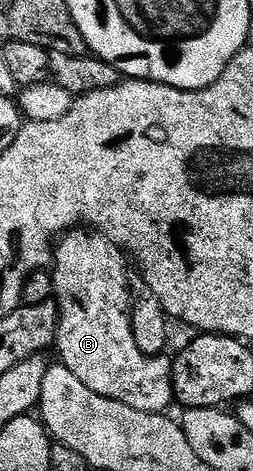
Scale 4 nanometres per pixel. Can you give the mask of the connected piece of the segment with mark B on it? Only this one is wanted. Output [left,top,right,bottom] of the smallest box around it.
[53,229,175,413]

